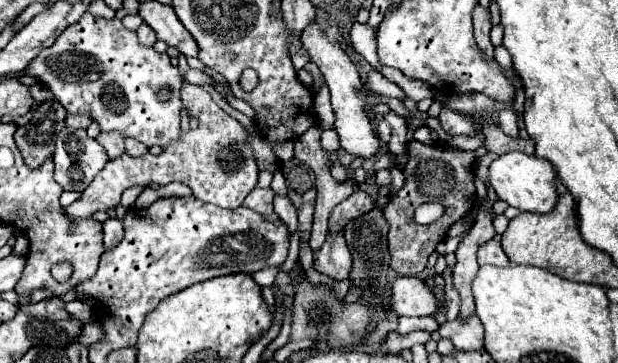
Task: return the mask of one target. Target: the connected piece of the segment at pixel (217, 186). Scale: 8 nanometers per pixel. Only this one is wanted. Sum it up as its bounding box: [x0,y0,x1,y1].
[67,83,257,215]

